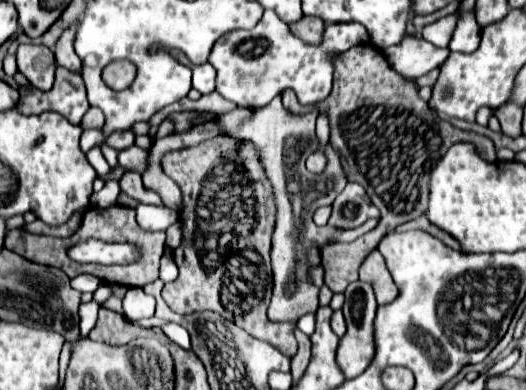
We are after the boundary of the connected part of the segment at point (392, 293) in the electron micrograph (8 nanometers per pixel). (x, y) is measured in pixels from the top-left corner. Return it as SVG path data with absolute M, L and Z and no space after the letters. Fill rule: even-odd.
M375 250L375 276L365 276L365 282L369 282L373 286L377 304L389 304L395 300L397 286L395 286L393 278L389 276L383 256L377 250Z

